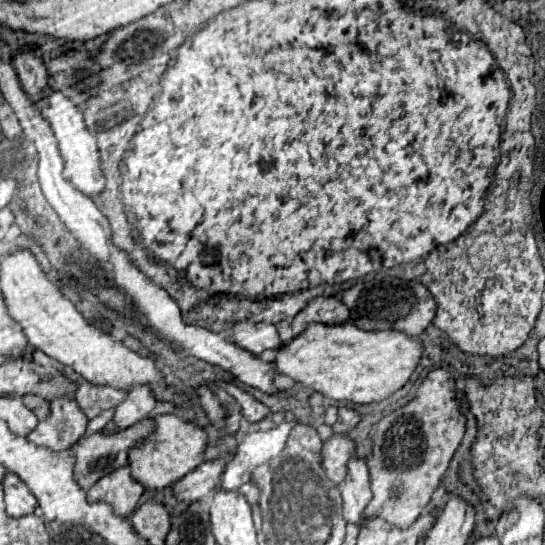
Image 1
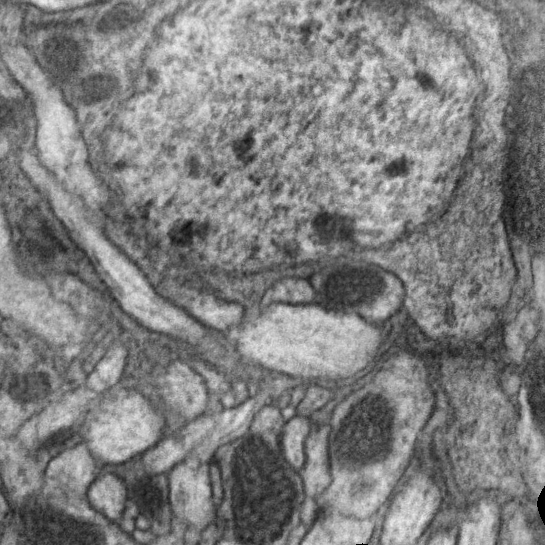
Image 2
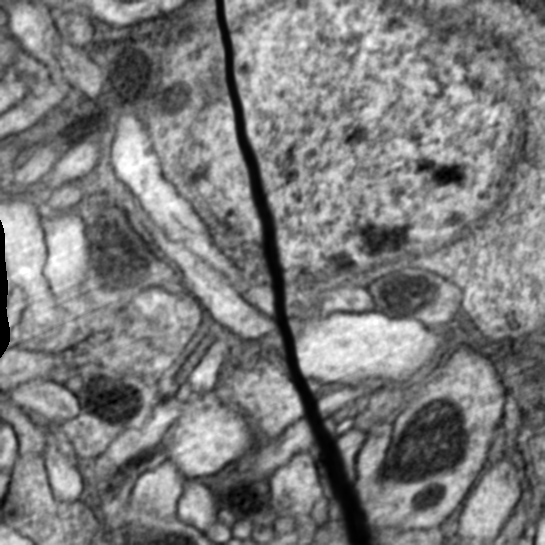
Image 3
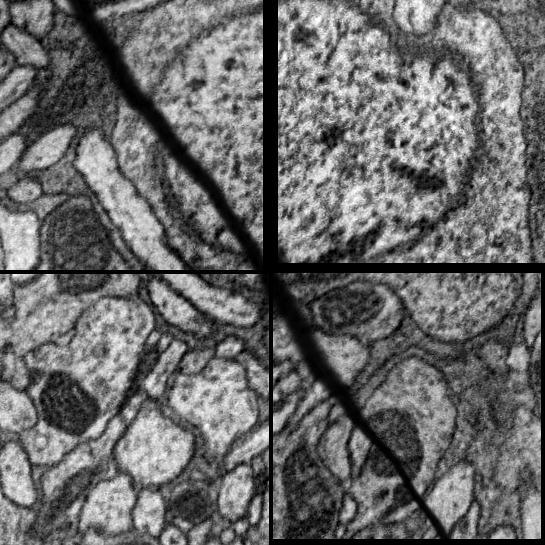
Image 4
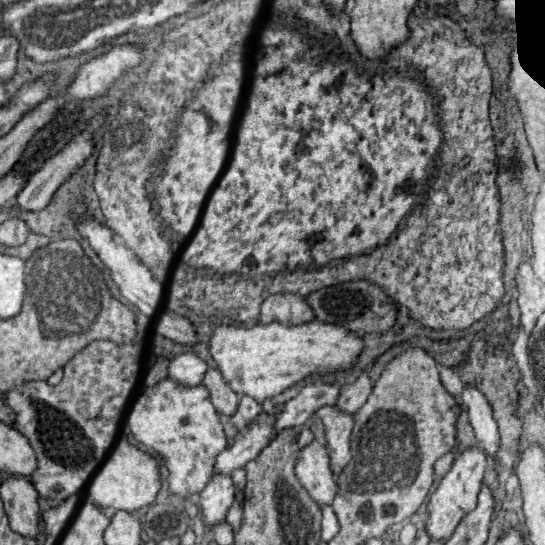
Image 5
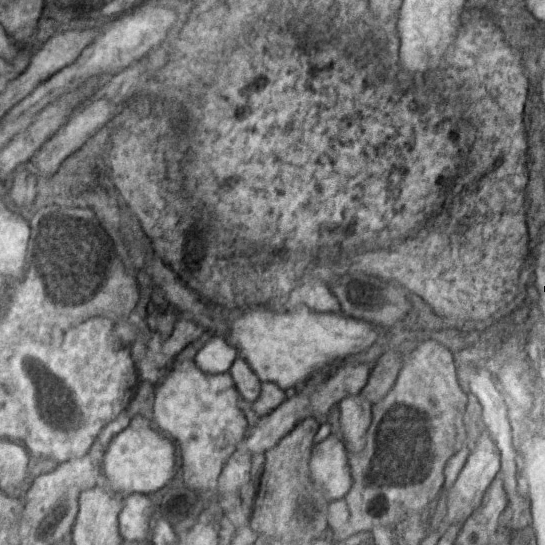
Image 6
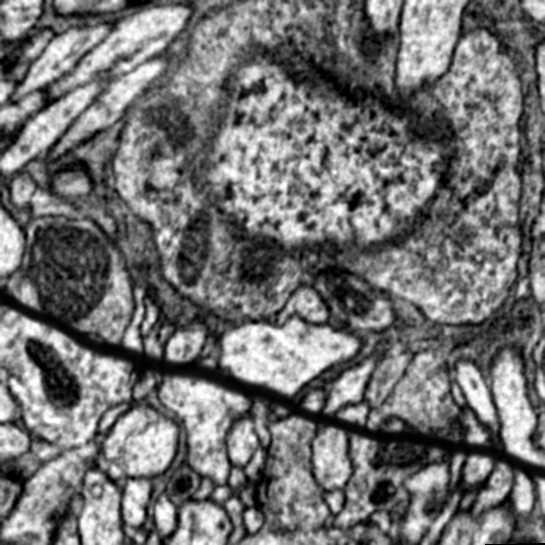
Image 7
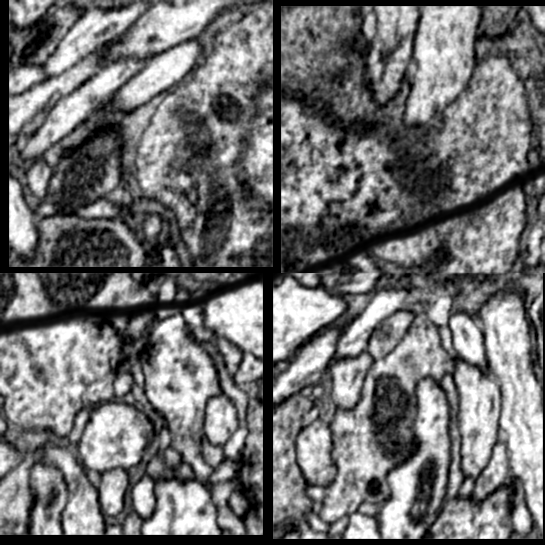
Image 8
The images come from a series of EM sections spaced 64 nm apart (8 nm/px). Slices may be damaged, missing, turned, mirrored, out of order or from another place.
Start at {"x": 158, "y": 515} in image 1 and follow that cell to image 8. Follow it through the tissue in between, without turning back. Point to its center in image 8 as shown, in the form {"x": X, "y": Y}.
{"x": 114, "y": 484}

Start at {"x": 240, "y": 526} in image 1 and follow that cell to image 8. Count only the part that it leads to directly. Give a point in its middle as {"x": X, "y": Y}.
{"x": 222, "y": 419}

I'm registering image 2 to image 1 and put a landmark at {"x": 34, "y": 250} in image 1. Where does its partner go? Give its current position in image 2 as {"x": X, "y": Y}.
{"x": 6, "y": 219}

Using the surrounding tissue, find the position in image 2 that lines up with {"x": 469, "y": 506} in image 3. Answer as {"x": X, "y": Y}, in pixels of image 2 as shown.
{"x": 395, "y": 502}

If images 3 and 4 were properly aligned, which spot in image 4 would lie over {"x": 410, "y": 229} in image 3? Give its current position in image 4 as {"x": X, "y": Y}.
{"x": 379, "y": 233}

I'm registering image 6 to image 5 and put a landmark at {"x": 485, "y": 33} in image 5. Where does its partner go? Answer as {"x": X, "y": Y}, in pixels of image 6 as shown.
{"x": 524, "y": 35}

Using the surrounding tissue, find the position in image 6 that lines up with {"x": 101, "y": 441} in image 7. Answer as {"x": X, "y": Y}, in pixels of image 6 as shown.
{"x": 96, "y": 457}

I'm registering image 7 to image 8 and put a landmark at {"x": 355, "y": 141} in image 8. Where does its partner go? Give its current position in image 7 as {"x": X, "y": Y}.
{"x": 340, "y": 129}

